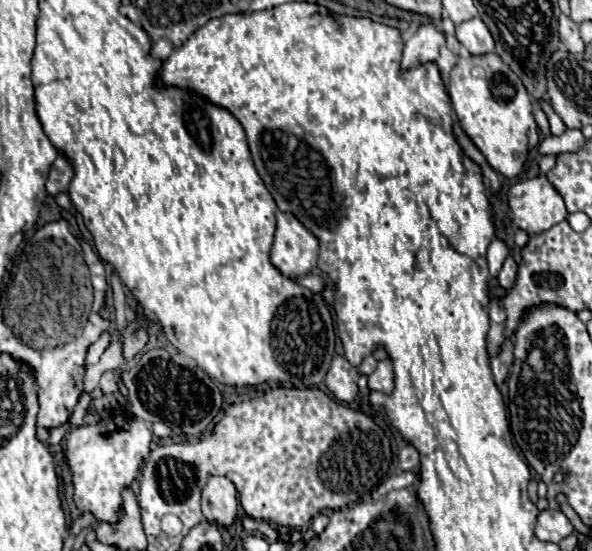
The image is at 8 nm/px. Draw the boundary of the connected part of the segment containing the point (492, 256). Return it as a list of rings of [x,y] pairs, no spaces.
[[[498,238],[492,240],[492,244],[488,246],[488,252],[486,252],[486,260],[488,260],[488,266],[490,266],[490,276],[498,276],[506,256],[508,256],[506,242],[498,240]]]

